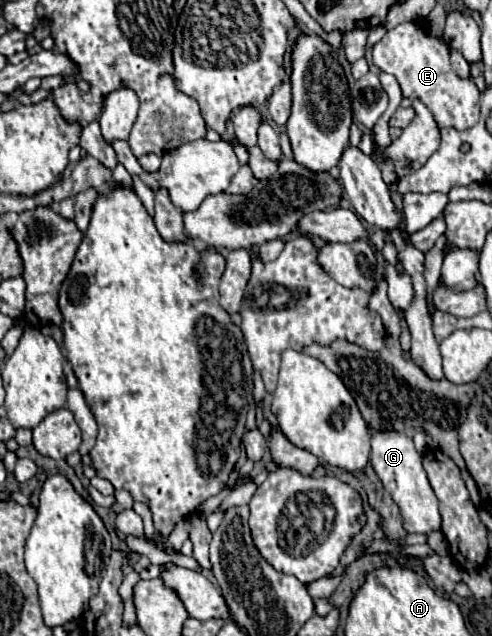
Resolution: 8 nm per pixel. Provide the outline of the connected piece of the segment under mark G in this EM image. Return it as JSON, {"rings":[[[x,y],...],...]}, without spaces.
{"rings":[[[371,431],[371,463],[381,479],[383,487],[391,493],[395,503],[401,507],[405,529],[409,533],[431,533],[433,529],[441,529],[441,515],[437,511],[437,497],[429,485],[427,473],[421,465],[421,453],[415,449],[413,439],[401,431]]]}

